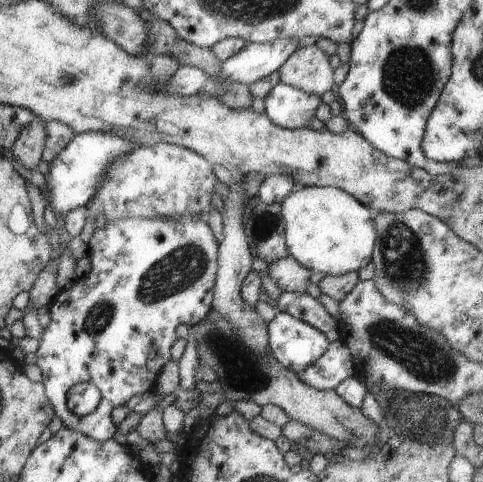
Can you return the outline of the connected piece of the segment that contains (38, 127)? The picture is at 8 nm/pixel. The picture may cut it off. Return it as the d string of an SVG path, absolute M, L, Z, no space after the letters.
M36 117L28 126L24 126L14 142L12 160L22 162L30 171L36 170L40 164L44 144L46 144L46 121Z

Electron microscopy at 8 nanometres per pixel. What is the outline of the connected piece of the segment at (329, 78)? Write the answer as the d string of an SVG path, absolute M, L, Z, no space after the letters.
M316 44L297 48L277 70L280 83L298 88L306 94L322 96L334 84L334 68L328 58Z

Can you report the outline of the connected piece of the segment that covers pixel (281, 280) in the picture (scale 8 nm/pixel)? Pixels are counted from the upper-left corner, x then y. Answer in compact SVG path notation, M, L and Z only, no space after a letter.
M289 254L278 262L268 264L267 275L271 284L276 285L283 292L306 293L311 283L312 271L300 266L300 263Z

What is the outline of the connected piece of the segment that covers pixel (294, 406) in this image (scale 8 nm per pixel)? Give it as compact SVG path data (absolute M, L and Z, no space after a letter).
M212 310L194 327L194 338L201 363L209 366L217 374L221 383L222 393L226 394L230 401L252 400L261 407L274 404L282 408L292 421L302 422L315 428L324 434L344 442L352 448L364 448L374 445L379 440L382 430L374 420L365 416L361 408L352 408L332 390L316 390L308 384L304 384L297 373L282 366L274 358L270 349L264 352L256 352L248 348L240 336L236 336L234 328L228 320L224 320L218 313Z

